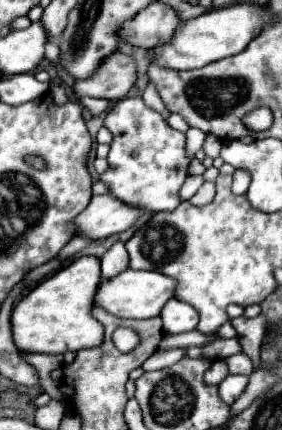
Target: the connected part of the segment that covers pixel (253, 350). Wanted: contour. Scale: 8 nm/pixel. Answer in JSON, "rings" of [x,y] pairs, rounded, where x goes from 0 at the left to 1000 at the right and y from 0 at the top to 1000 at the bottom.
{"rings":[[[915,730],[908,740],[865,740],[851,735],[816,744],[823,758],[844,772],[844,795],[858,805],[858,819],[872,819],[901,851],[922,856],[929,837],[922,837],[922,805],[929,805],[929,786],[943,777],[943,740],[936,730]]]}

